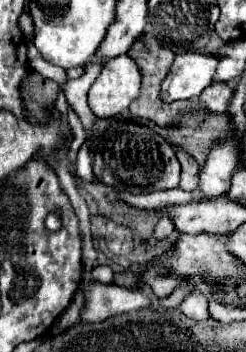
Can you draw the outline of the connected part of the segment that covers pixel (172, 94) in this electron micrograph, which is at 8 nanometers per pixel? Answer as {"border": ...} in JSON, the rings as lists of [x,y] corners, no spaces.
{"border":[[[197,52],[177,54],[169,74],[161,84],[161,100],[175,102],[199,96],[211,84],[217,62],[219,60],[209,54]]]}

